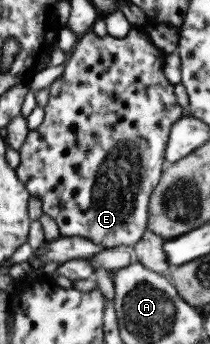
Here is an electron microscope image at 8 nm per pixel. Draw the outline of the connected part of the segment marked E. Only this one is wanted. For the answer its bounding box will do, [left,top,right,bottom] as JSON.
[17,26,187,249]

